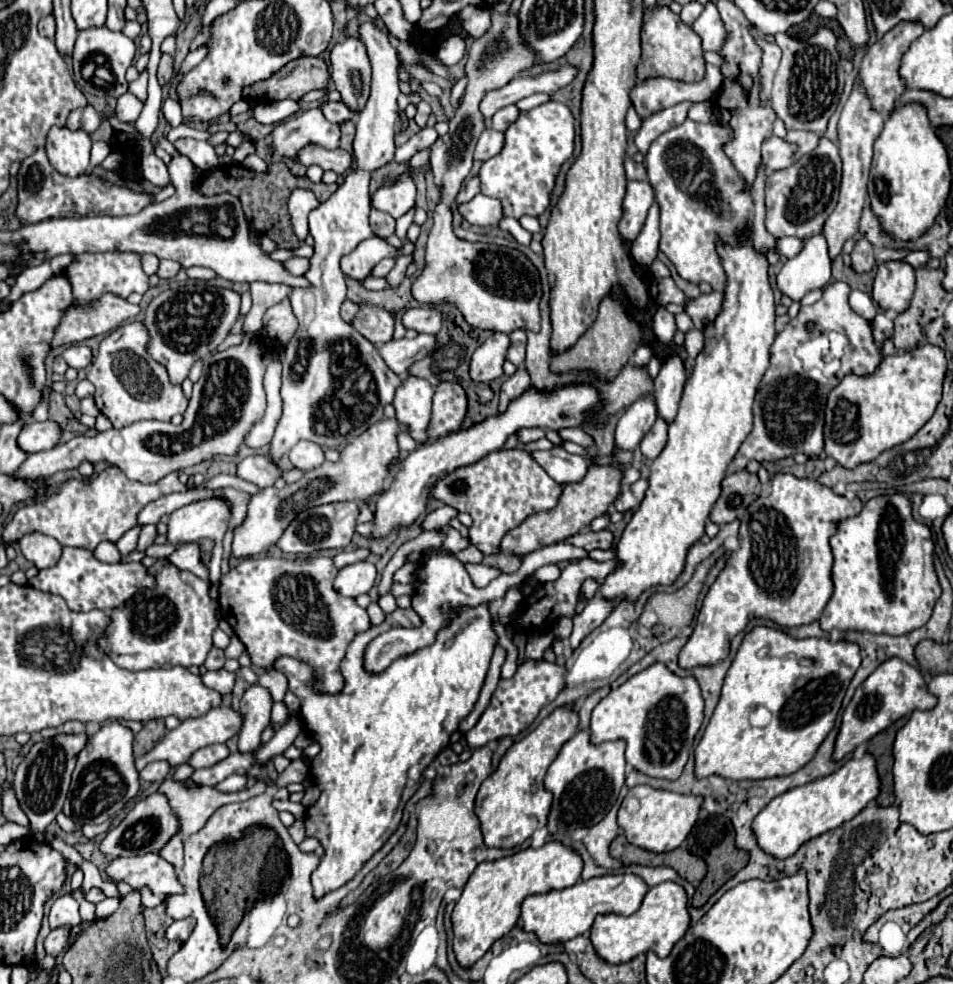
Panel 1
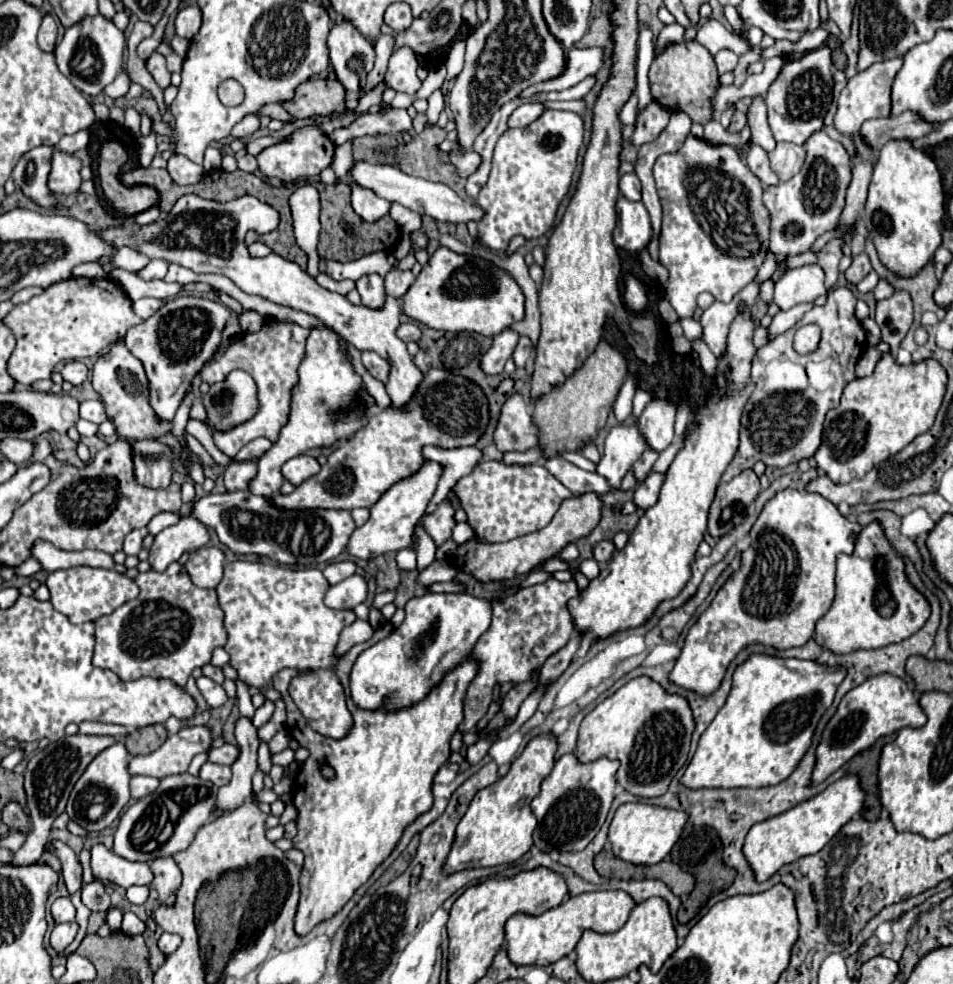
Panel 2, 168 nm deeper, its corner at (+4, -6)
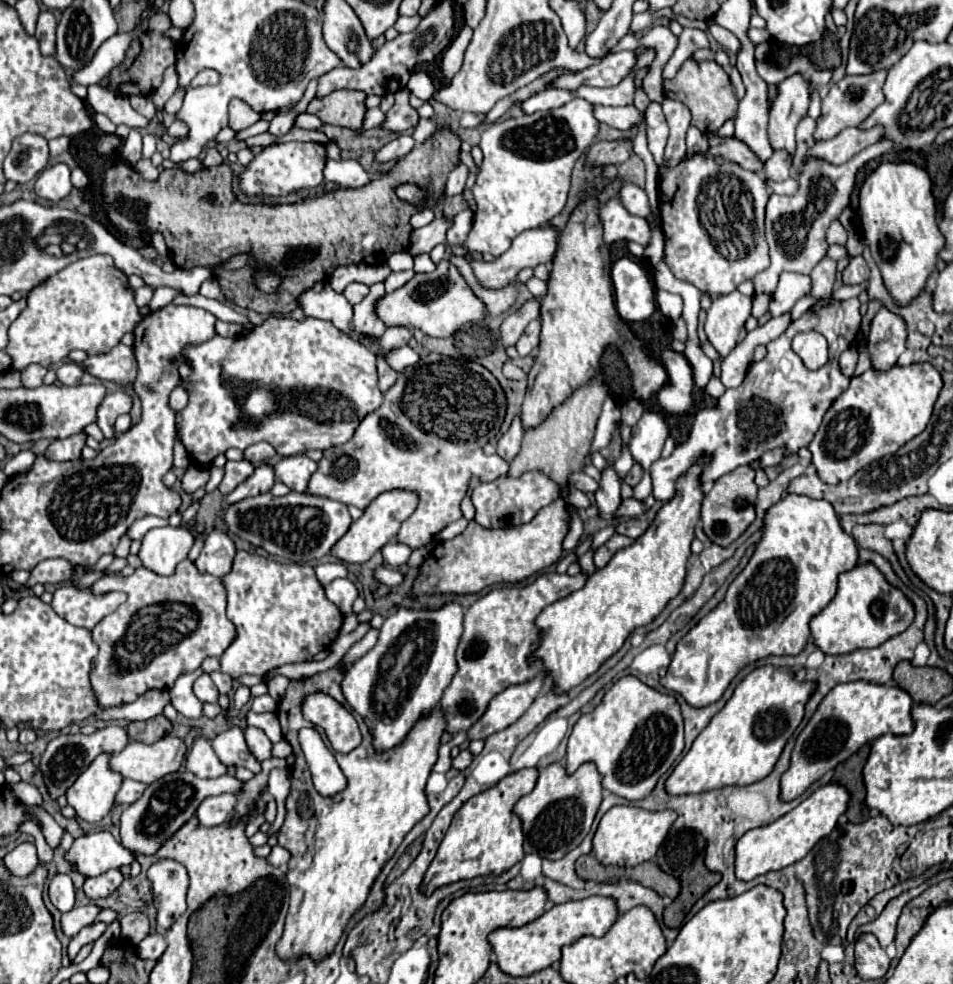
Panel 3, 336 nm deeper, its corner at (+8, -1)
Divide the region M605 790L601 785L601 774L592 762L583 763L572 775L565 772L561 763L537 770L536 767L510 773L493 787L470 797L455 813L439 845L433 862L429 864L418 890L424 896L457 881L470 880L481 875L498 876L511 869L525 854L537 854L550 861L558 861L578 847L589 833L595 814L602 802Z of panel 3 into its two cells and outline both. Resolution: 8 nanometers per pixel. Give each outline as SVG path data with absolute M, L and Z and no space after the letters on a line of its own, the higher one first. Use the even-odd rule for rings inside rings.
M592 762L583 763L572 775L565 772L561 763L540 769L533 791L521 797L513 807L513 813L521 820L524 853L537 854L542 860L563 859L589 833L604 792L601 774Z
M536 767L522 769L521 771L510 773L493 787L486 788L482 793L470 797L453 816L449 830L445 833L437 854L433 862L429 864L418 890L424 896L431 896L440 887L457 883L457 881L470 880L478 877L478 875L501 875L507 869L511 869L518 861L523 860L523 856L526 854L523 849L524 835L521 820L513 813L513 807L521 797L533 791L538 776L539 770Z

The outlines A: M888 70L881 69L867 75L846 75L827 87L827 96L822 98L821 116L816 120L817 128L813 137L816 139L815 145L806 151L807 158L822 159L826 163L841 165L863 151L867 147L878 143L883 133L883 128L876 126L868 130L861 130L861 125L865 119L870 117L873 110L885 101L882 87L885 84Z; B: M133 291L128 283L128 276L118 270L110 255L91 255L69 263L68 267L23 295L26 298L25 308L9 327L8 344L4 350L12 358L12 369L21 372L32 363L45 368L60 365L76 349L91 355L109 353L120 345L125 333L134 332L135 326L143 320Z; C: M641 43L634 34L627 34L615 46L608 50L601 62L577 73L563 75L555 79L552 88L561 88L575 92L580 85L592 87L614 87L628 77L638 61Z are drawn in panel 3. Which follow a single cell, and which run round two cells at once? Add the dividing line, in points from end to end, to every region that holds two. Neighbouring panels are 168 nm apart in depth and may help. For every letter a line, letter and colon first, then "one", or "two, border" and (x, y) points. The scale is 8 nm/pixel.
A: two, border (857, 127), (845, 128), (828, 139), (816, 142)
B: one
C: two, border (638, 51), (635, 49), (623, 49), (616, 52), (608, 52)

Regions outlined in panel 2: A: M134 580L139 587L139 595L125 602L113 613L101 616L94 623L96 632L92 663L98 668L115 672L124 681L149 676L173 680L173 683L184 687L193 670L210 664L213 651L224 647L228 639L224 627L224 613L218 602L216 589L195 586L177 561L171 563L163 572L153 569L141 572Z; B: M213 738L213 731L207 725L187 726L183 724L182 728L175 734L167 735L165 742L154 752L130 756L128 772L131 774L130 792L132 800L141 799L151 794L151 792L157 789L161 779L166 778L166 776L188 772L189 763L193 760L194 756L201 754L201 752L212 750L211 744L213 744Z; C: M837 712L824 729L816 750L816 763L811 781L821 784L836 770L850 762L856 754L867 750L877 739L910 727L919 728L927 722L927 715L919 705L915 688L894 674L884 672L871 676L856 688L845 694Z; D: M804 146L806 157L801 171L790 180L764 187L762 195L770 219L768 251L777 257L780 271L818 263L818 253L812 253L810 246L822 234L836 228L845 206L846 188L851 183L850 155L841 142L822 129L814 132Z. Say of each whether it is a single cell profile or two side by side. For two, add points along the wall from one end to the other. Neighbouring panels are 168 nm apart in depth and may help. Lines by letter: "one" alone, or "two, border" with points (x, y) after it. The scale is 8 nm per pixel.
A: one
B: two, border (131, 777), (135, 774), (141, 774), (153, 775), (160, 779)
C: one
D: two, border (809, 251), (788, 256), (779, 264)

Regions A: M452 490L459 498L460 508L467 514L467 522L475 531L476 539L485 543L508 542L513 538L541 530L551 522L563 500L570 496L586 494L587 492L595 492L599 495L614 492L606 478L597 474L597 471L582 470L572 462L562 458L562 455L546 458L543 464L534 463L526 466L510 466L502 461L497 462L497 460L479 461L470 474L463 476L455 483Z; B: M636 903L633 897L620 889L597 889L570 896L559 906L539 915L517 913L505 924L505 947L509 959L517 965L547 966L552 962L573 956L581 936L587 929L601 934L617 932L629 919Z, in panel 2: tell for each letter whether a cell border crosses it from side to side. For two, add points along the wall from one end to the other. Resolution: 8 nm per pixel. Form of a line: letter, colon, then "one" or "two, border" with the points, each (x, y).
A: two, border (543, 464), (558, 479), (573, 495)
B: one

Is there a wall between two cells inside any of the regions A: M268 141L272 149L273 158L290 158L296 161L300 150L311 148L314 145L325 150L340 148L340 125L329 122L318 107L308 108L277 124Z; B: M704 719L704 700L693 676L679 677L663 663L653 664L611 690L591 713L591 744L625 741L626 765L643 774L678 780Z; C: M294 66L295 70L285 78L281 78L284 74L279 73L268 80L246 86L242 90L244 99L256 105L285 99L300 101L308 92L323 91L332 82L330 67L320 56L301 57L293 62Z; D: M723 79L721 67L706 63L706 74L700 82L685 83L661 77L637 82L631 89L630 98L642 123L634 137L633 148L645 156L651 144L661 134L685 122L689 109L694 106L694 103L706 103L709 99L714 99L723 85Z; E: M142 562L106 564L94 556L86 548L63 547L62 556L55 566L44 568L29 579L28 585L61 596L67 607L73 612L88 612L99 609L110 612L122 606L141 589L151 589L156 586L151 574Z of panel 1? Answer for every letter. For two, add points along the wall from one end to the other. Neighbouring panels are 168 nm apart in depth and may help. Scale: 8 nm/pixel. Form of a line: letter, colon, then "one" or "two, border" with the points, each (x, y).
A: one
B: one
C: one
D: two, border (693, 103), (690, 100), (680, 101), (648, 115), (642, 121)
E: one

